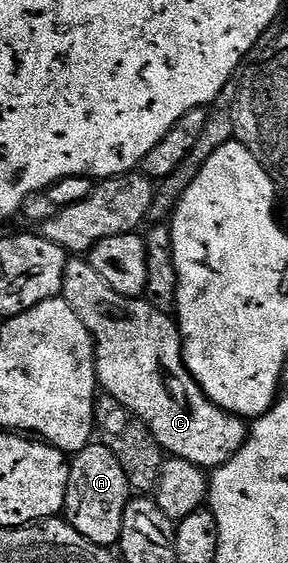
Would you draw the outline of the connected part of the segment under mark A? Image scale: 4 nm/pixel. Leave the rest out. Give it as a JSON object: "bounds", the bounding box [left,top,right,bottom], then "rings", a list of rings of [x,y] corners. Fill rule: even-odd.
{"bounds":[64,443,132,546],"rings":[[[91,443],[73,454],[68,475],[64,520],[76,527],[76,531],[80,531],[84,539],[97,545],[117,546],[122,539],[124,511],[130,500],[132,490],[124,475],[124,467],[120,467],[116,455],[112,455],[106,445]]]}

